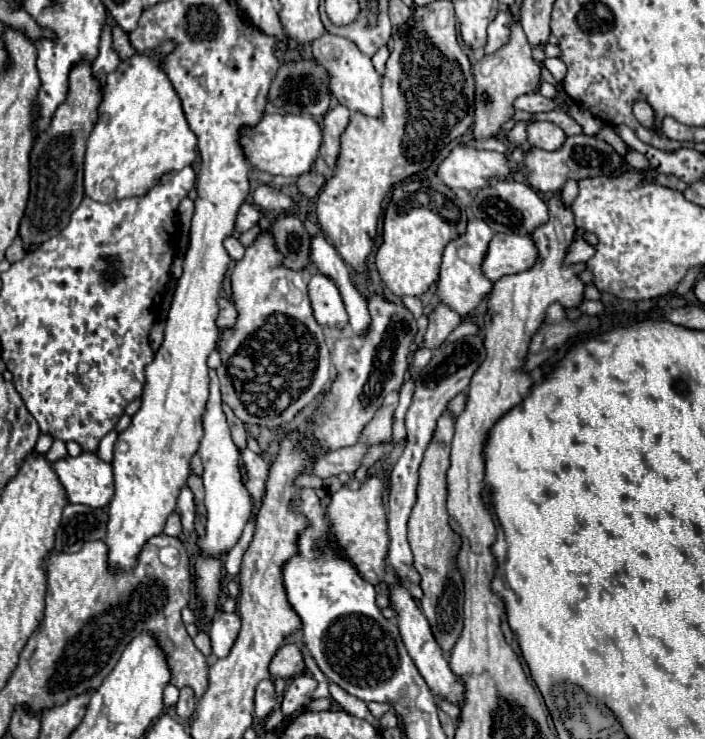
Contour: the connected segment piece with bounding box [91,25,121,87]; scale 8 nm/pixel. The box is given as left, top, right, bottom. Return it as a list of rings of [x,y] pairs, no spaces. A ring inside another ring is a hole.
[[[105,25],[103,33],[101,33],[101,47],[99,47],[99,57],[93,61],[91,69],[93,69],[93,77],[99,81],[99,85],[105,85],[105,77],[117,69],[119,65],[119,55],[115,53],[113,45],[111,45],[111,27]]]

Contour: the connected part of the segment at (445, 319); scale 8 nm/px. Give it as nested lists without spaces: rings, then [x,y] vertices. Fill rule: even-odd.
[[[439,305],[431,315],[429,315],[429,327],[427,327],[427,333],[425,333],[425,339],[423,339],[423,349],[439,349],[449,333],[461,323],[461,317],[451,311],[449,307],[445,305]]]

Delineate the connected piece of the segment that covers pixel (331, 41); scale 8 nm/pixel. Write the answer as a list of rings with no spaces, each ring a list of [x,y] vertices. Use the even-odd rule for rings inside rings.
[[[323,33],[311,43],[311,53],[313,57],[329,71],[331,75],[331,93],[335,99],[345,105],[349,111],[357,111],[367,117],[381,117],[381,77],[375,71],[371,57],[361,53],[353,41],[341,37],[341,35],[331,35]]]

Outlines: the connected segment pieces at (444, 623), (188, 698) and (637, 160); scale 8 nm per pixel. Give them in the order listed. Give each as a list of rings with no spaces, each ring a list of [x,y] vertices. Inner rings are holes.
[[[445,411],[437,419],[437,429],[433,439],[425,449],[425,457],[419,465],[419,485],[417,485],[417,503],[413,505],[411,517],[407,521],[409,545],[415,557],[415,569],[421,575],[421,589],[423,601],[421,611],[427,617],[435,639],[439,641],[443,651],[451,651],[461,629],[463,629],[463,581],[457,569],[457,553],[461,549],[461,537],[449,525],[447,515],[447,469],[449,469],[449,449],[453,439],[453,413]]]
[[[183,687],[181,695],[179,695],[179,701],[177,701],[175,707],[177,707],[179,719],[189,719],[195,713],[195,695],[193,695],[193,689]]]
[[[631,149],[631,151],[625,155],[625,159],[627,159],[627,163],[629,163],[633,169],[637,169],[637,171],[641,171],[641,173],[649,171],[649,161],[647,161],[641,153],[637,153],[635,149]]]

